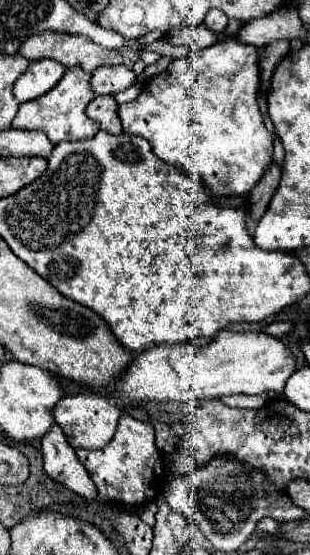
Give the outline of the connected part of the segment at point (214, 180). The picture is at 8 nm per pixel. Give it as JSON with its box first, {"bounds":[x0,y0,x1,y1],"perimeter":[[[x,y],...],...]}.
{"bounds":[118,38,274,196],"perimeter":[[[228,38],[226,42],[214,44],[204,50],[194,50],[184,58],[172,60],[162,74],[150,78],[142,86],[138,98],[128,104],[120,104],[118,116],[124,134],[146,138],[152,146],[152,152],[160,160],[204,182],[214,196],[244,196],[270,168],[274,150],[274,134],[266,130],[258,108],[258,90],[260,68],[256,46]]]}

